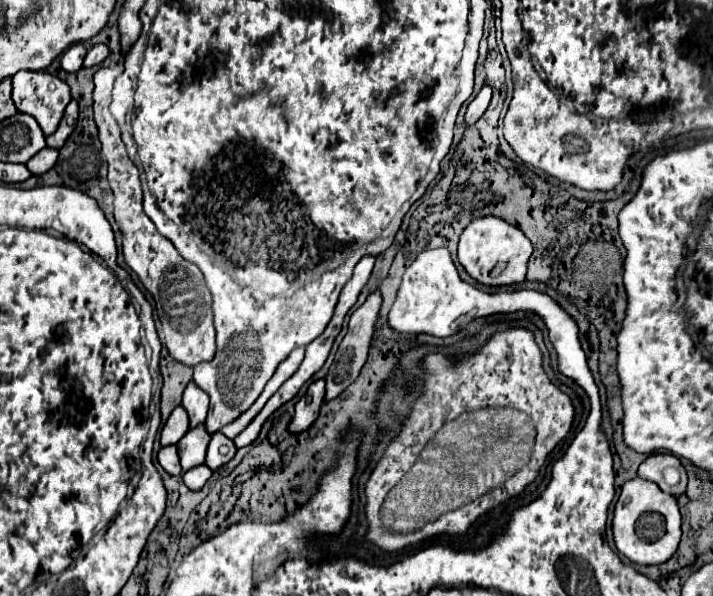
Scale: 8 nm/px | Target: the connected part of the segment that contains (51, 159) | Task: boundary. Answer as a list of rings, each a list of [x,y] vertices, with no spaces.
[[[44,148],[42,152],[38,152],[38,156],[30,158],[30,162],[26,164],[26,168],[30,170],[30,174],[40,176],[40,174],[48,172],[48,170],[56,164],[56,160],[58,160],[58,150],[54,150],[54,148]]]

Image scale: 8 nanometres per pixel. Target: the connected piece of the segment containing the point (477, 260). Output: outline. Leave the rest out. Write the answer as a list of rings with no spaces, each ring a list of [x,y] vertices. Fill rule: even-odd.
[[[492,216],[472,220],[458,242],[458,262],[480,284],[486,286],[510,286],[520,284],[526,278],[526,264],[532,254],[532,244],[522,230]]]

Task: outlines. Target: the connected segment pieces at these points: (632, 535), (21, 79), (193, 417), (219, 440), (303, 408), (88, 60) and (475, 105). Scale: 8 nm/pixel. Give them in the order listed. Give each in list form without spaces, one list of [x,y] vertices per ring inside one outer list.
[[[634,478],[622,484],[618,502],[614,506],[612,532],[618,552],[624,554],[628,560],[646,566],[666,562],[678,548],[682,536],[680,524],[682,524],[682,516],[676,498],[664,494],[658,488],[658,484],[644,478]]]
[[[18,72],[12,78],[12,100],[18,112],[34,116],[44,136],[50,136],[70,102],[70,88],[48,72]]]
[[[190,382],[186,386],[184,398],[182,398],[182,406],[188,412],[190,428],[196,428],[196,426],[204,424],[206,412],[208,412],[208,396],[200,388],[194,388],[194,382]]]
[[[216,432],[208,444],[208,452],[206,452],[206,466],[210,470],[218,470],[220,466],[224,466],[226,462],[232,460],[232,456],[236,454],[234,442],[226,440],[226,436],[222,436],[220,432]]]
[[[316,380],[308,388],[306,396],[296,404],[296,412],[294,412],[294,418],[290,420],[288,430],[290,432],[304,432],[306,428],[310,428],[312,422],[318,418],[318,410],[320,410],[322,400],[324,400],[324,380]]]
[[[94,44],[94,46],[88,50],[86,58],[84,58],[84,66],[86,66],[86,68],[98,66],[98,64],[102,64],[102,62],[106,60],[106,56],[108,56],[108,46],[104,46],[104,44]]]
[[[484,84],[482,90],[476,94],[476,98],[468,104],[468,112],[466,112],[466,124],[468,124],[468,126],[474,124],[476,120],[480,120],[480,116],[486,112],[486,108],[488,108],[488,104],[490,104],[490,94],[492,94],[490,86]]]

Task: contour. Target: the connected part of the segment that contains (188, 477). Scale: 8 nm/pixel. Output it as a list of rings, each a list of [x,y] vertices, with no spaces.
[[[202,464],[202,466],[192,468],[190,472],[186,472],[186,474],[182,476],[182,480],[184,480],[184,484],[186,484],[192,492],[196,492],[196,490],[200,490],[200,488],[208,482],[210,476],[212,476],[212,472]]]

